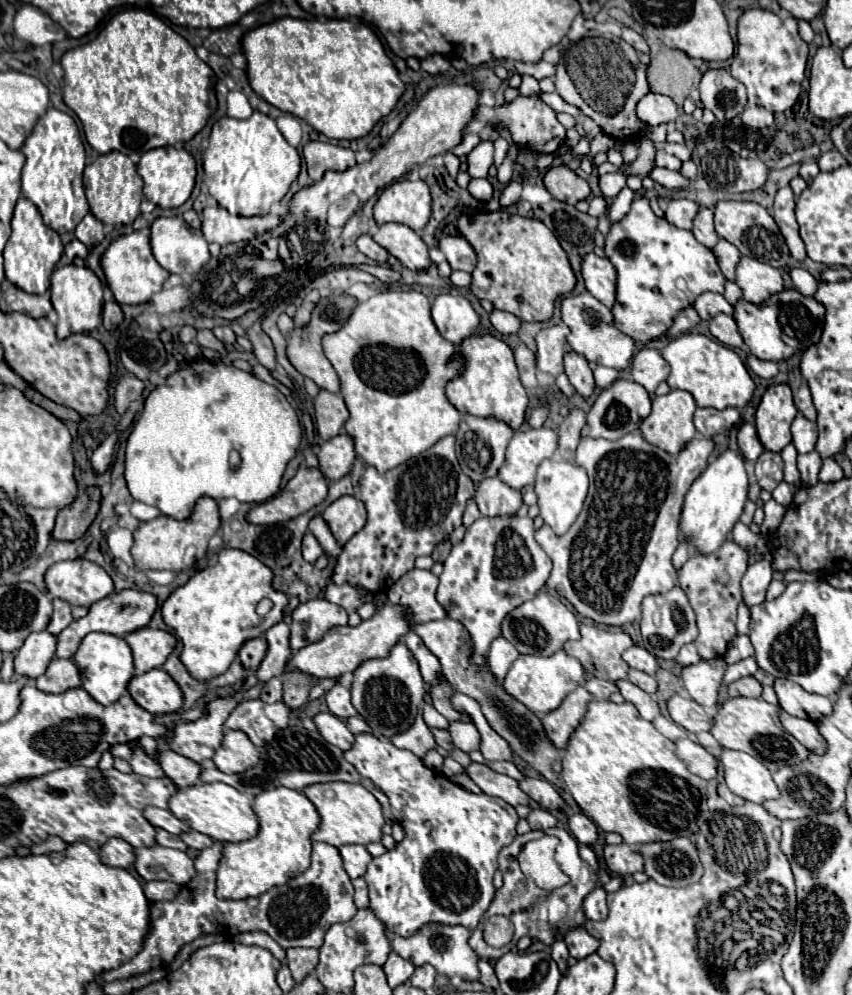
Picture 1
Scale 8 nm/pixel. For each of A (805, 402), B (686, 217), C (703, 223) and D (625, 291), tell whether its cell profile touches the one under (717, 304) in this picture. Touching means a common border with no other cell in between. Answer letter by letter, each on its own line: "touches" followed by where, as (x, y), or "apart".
A: apart
B: apart
C: apart
D: touches (704, 292)

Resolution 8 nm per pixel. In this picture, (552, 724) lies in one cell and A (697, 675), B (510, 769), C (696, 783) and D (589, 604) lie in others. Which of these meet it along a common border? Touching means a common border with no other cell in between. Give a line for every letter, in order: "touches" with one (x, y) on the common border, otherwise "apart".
A: apart
B: apart
C: touches (579, 725)
D: apart

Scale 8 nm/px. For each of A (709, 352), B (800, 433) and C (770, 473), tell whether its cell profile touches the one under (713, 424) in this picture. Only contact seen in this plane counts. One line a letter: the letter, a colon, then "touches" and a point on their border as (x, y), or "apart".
A: touches (720, 409)
B: apart
C: apart

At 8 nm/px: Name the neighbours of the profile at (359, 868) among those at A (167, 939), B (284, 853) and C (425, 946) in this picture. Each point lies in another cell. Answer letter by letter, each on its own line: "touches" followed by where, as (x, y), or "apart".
A: touches (343, 864)
B: apart
C: apart

